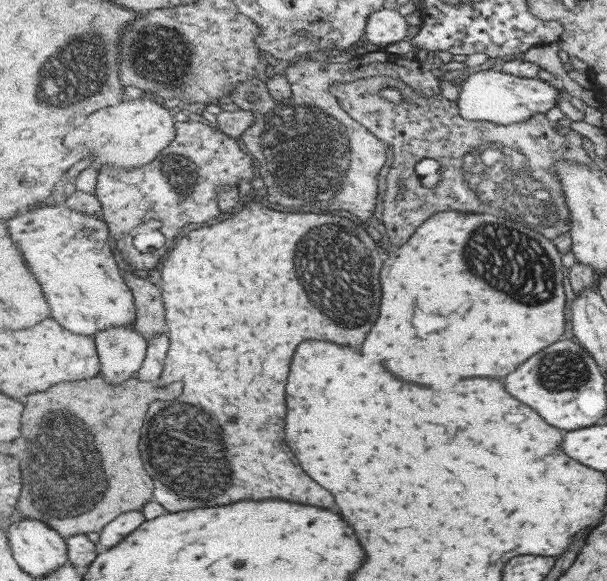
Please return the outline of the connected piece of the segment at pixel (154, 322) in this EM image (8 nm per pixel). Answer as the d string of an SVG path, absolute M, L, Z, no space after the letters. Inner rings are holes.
M124 271L122 274L135 296L135 305L137 308L135 327L148 341L152 337L162 335L168 329L162 288L156 287L154 283L146 281L142 277L136 277L135 273Z

